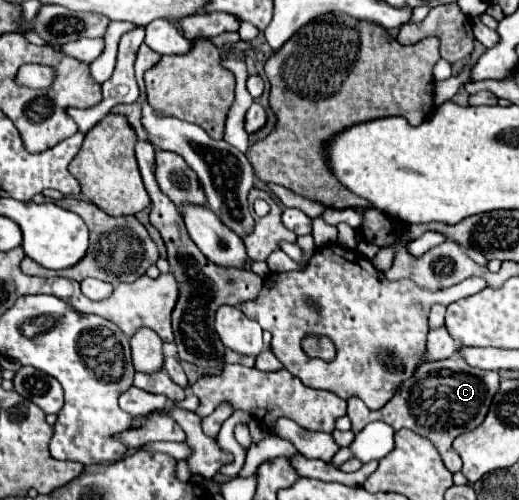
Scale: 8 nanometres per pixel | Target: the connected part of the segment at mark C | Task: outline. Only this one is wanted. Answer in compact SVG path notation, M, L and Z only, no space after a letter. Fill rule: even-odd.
M441 359L419 365L415 373L397 387L393 399L377 411L369 411L359 397L349 397L347 417L351 419L353 433L359 433L369 421L387 421L393 429L407 427L415 431L417 435L429 439L435 445L445 467L451 473L455 473L461 471L461 457L451 447L453 439L461 433L473 431L483 421L497 391L499 391L497 371L473 369L463 359Z

